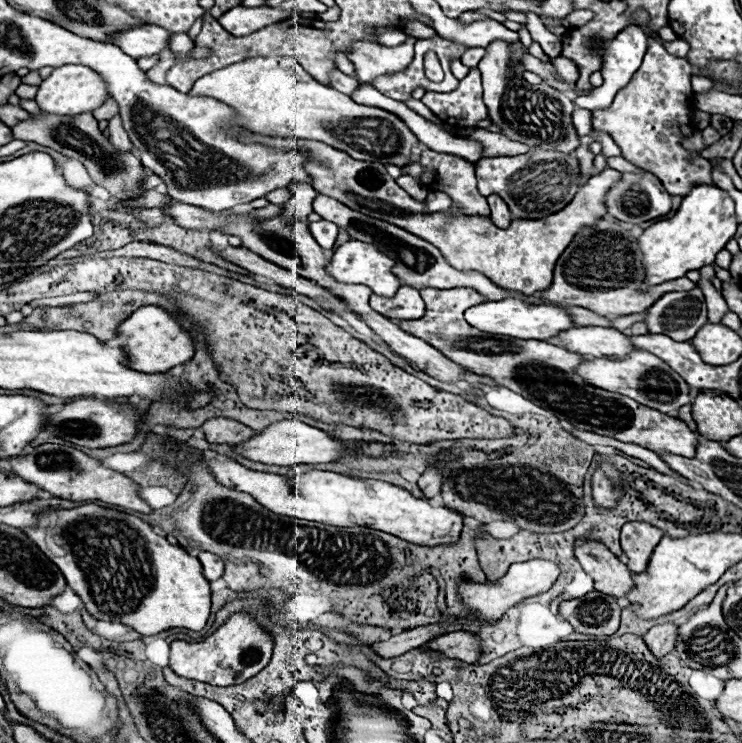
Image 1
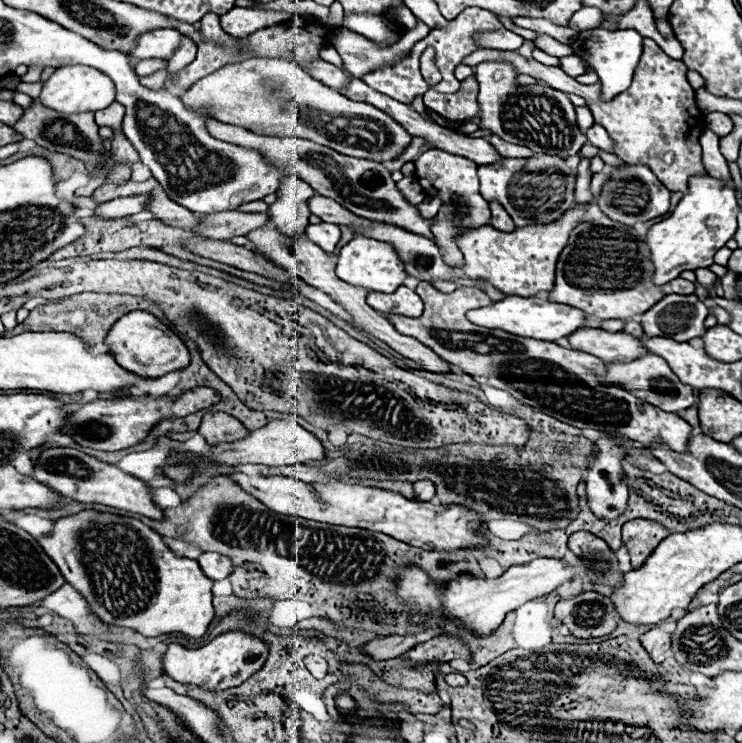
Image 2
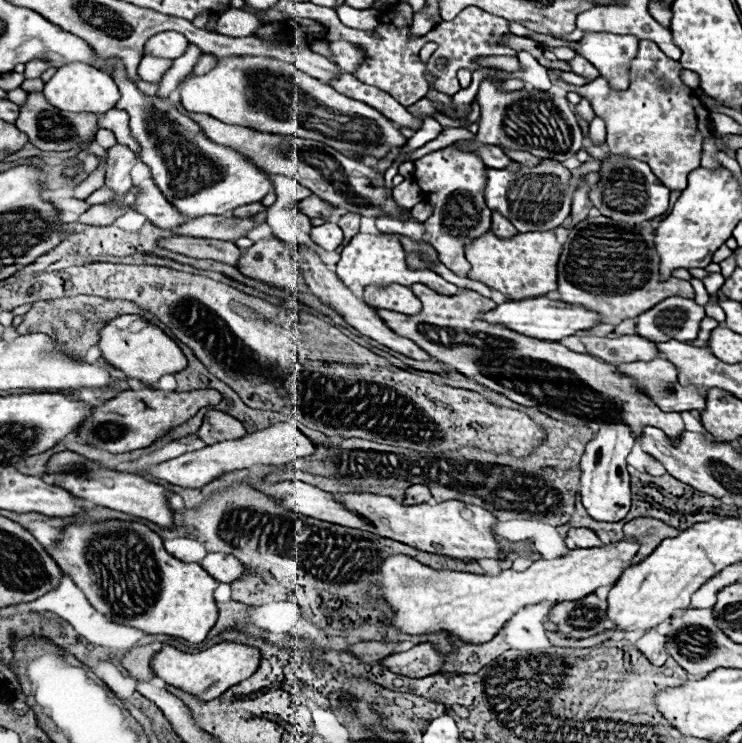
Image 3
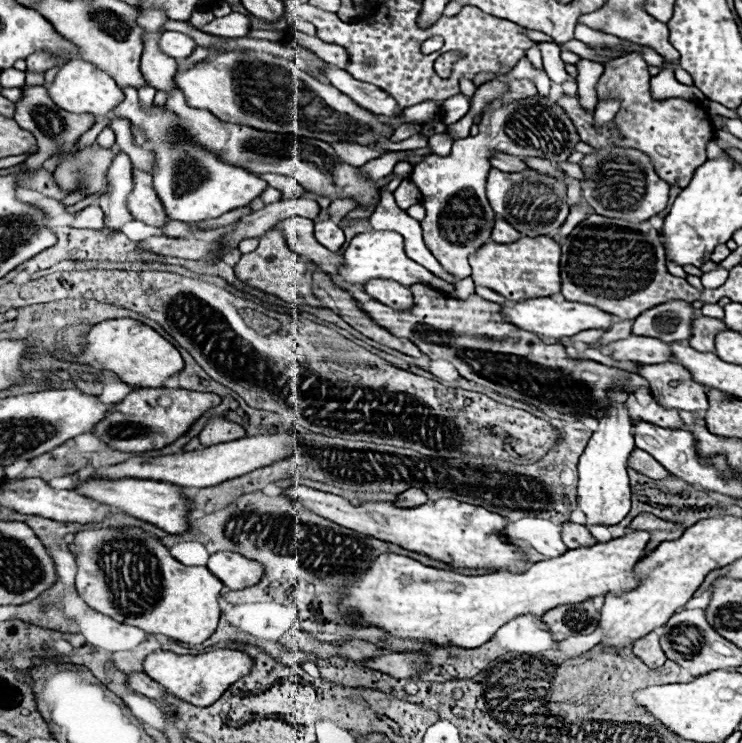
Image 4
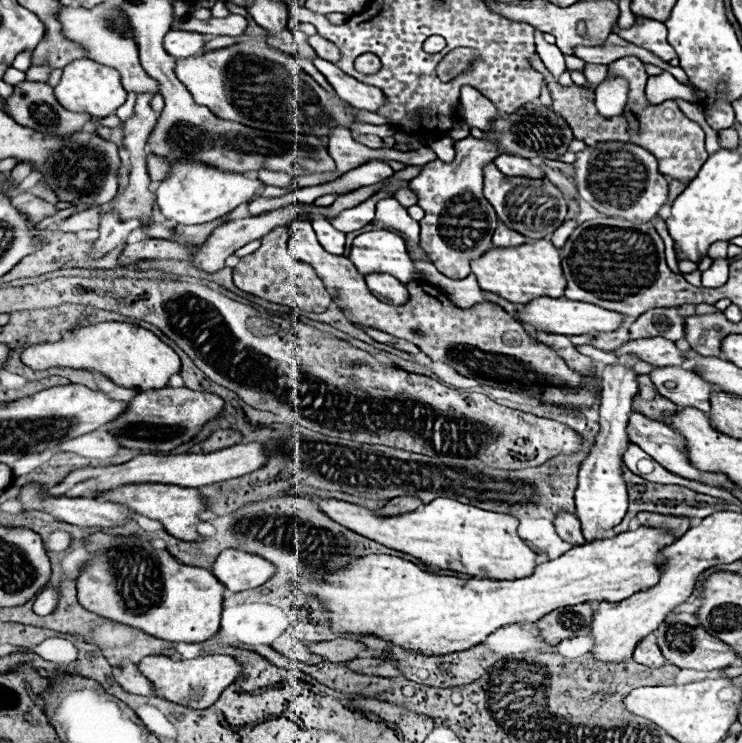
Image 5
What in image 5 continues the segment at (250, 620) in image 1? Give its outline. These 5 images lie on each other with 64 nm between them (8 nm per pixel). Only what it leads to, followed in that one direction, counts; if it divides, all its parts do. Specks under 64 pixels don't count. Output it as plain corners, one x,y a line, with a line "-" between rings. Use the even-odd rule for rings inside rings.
156,654
156,656
142,658
138,670
154,684
156,696
188,708
202,710
212,706
220,698
220,694
242,674
244,668
234,656
226,656
226,654
198,656
192,660
172,660
170,656

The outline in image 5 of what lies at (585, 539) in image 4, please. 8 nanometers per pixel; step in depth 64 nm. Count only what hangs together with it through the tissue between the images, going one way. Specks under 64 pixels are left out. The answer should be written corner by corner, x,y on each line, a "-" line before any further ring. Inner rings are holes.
560,512
558,518
554,520
554,526
556,526
558,536
560,536
564,542
568,542
568,544
572,544
572,546
576,546
576,544
586,544
584,536
582,536
580,522
576,520
574,514

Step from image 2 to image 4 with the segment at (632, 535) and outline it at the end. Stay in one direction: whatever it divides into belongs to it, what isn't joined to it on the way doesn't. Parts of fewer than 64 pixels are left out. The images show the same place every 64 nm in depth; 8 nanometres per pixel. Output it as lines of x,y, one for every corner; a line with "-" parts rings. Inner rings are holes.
640,514
640,516
636,516
626,530
628,532
634,532
634,530
646,530
646,532
650,532
650,542
648,542
648,548
646,548
648,554
660,542
664,542
664,540
676,540
676,536
680,536
680,532
684,532
684,528
680,524
656,518
652,514

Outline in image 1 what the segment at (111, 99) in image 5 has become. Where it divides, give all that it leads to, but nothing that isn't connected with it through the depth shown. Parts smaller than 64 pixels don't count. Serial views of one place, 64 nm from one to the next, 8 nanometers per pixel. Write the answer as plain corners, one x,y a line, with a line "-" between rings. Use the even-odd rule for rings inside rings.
62,66
62,68
56,68
46,80
42,80
34,100
42,112
74,116
82,112
92,112
92,108
98,108
106,98
108,98
108,90
104,80
88,66

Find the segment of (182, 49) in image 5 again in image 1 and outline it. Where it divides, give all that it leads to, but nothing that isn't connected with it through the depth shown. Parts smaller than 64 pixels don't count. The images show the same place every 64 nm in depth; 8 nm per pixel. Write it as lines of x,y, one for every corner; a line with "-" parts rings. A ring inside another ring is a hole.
142,24
132,28
122,28
112,36
112,44
118,46
122,52
126,52
132,58
144,58
144,56
156,56
160,50
168,48
168,36
172,32
154,26
154,24

